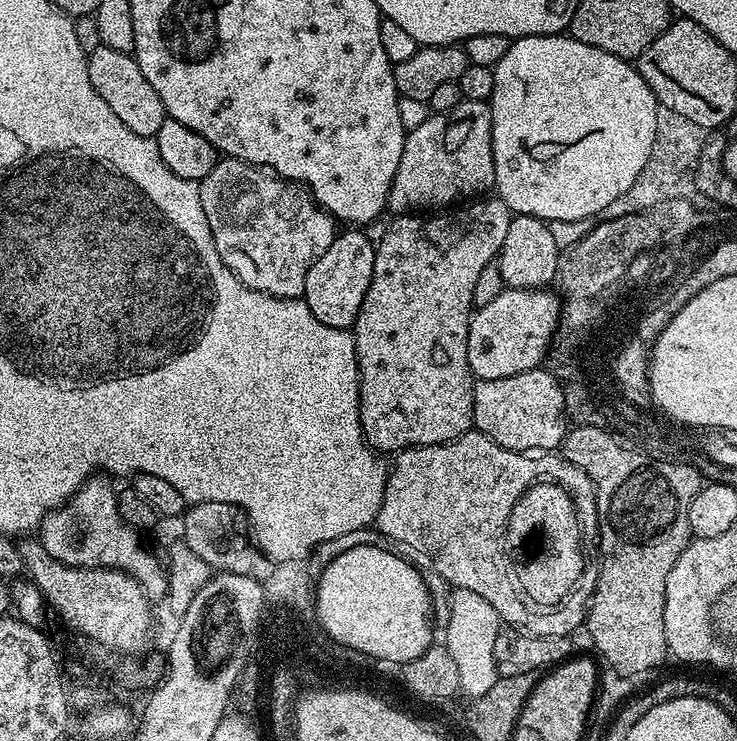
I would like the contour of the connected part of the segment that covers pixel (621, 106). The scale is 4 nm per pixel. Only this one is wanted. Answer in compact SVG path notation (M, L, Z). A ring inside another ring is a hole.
M571 34L554 36L522 36L513 39L508 45L502 62L494 69L494 90L490 101L492 110L492 153L494 154L494 192L499 199L506 202L513 213L521 216L536 216L540 220L552 221L562 219L573 222L574 219L593 219L616 198L627 196L638 178L639 172L650 158L654 144L654 124L658 111L656 95L646 86L642 74L629 61L618 58L614 54L606 54L606 50L598 50L598 46L586 46L586 42L578 42Z

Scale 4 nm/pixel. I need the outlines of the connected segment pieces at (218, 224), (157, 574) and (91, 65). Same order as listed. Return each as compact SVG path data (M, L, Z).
M231 158L217 159L214 170L210 170L199 185L202 210L206 214L206 222L210 222L214 246L225 266L247 288L271 296L303 297L310 266L330 250L330 242L334 242L338 234L337 221L313 200L312 193L302 184L277 178L271 171Z
M93 474L85 480L84 485L76 491L69 500L65 501L64 504L60 505L59 508L54 512L49 512L47 516L44 517L43 522L40 524L38 529L38 539L41 544L43 544L45 550L48 552L48 555L52 556L58 562L63 564L69 564L70 566L78 566L79 568L120 568L126 574L130 574L136 581L138 581L144 588L145 592L148 593L149 597L157 598L156 596L163 597L168 590L168 574L165 568L165 565L162 563L160 565L160 560L152 552L147 552L146 549L140 545L140 536L141 533L137 529L131 528L127 522L122 518L122 514L118 514L118 502L116 501L118 492L114 487L112 489L113 481L111 479L105 478L100 474Z
M96 46L96 49L87 53L88 57L88 77L90 86L118 114L118 118L125 126L130 126L134 134L151 136L155 138L158 130L162 130L162 122L166 119L166 113L162 106L162 98L158 98L158 93L150 82L146 82L146 74L138 66L135 55L123 52L122 50L110 50L103 46Z

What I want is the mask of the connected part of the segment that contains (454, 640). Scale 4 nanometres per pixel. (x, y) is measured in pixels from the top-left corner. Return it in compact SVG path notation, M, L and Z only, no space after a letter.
M457 588L451 593L452 604L452 637L446 640L447 647L452 650L454 663L458 665L458 682L460 692L475 698L486 694L490 686L498 679L494 666L494 638L498 638L498 630L502 626L500 615L474 590Z

